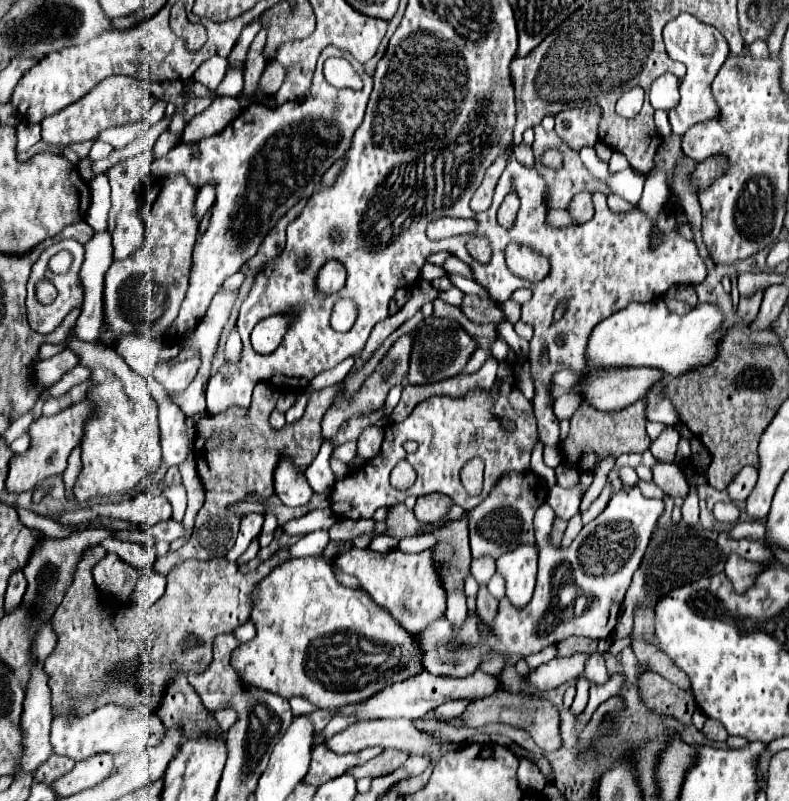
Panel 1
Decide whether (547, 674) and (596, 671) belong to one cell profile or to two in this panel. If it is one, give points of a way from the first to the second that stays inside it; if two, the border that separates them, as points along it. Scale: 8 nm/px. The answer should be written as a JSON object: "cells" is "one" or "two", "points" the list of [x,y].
{"cells":"two","points":[[583,676],[586,661],[591,657],[591,654]]}

